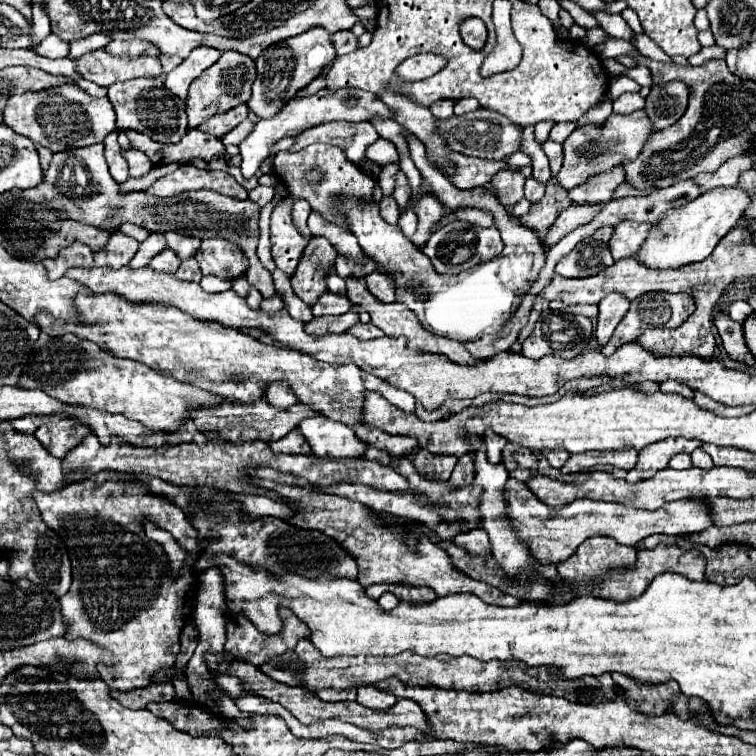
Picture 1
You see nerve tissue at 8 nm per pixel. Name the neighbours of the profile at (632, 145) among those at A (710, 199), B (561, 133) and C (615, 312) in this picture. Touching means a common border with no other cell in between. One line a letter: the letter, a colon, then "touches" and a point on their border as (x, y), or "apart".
A: apart
B: touches (569, 134)
C: apart

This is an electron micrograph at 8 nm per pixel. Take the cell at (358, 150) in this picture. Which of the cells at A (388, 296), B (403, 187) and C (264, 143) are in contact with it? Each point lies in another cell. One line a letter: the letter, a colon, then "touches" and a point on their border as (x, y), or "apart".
A: apart
B: apart
C: touches (333, 121)

